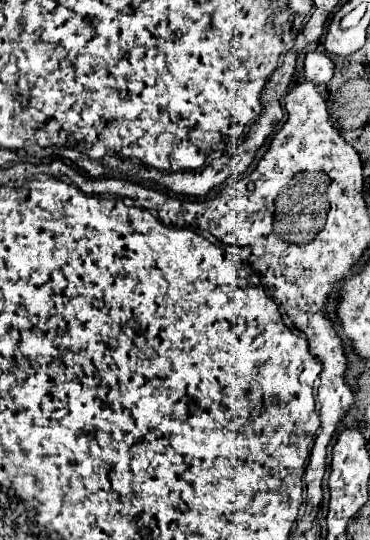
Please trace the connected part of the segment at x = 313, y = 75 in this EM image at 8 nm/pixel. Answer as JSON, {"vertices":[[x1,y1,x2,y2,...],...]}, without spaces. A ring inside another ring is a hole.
{"vertices":[[308,52,304,60,304,78,312,84,328,84,334,74,334,64,326,54]]}

